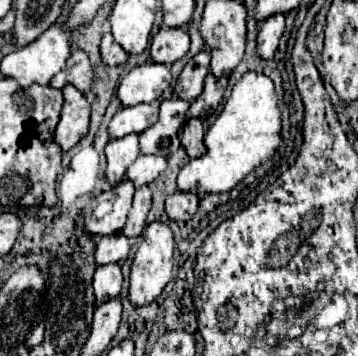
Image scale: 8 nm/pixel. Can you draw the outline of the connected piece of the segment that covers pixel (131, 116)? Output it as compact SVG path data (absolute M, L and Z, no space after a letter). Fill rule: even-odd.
M159 101L121 107L109 123L109 135L113 139L119 139L129 133L143 133L157 121L157 115L159 115Z

